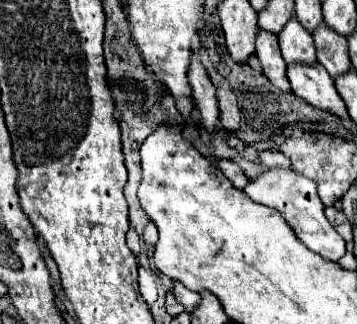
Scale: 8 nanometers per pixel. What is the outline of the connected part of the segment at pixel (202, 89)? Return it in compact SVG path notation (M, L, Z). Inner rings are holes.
M192 54L190 60L190 68L188 68L188 80L192 86L192 96L196 100L198 112L200 112L200 120L202 126L212 132L218 124L218 102L216 102L216 88L206 72L206 68L200 64L198 54Z

